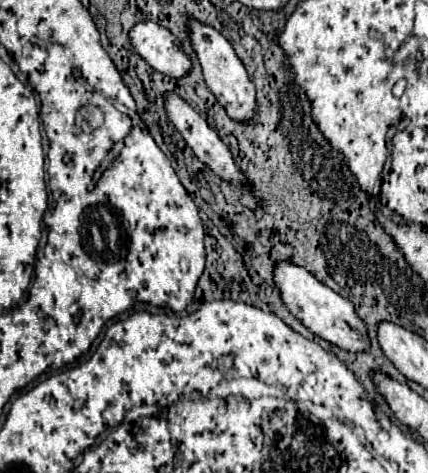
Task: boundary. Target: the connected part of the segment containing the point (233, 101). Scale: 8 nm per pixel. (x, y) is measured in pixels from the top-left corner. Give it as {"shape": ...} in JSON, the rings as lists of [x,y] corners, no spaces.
{"shape":[[[193,19],[189,21],[189,35],[191,35],[193,49],[197,53],[197,59],[203,67],[205,83],[213,91],[219,105],[227,111],[231,119],[235,119],[235,123],[255,123],[255,115],[259,109],[259,103],[255,97],[255,85],[251,83],[241,59],[235,55],[229,41],[221,33],[217,33],[213,27],[201,25],[199,21],[193,21]]]}

